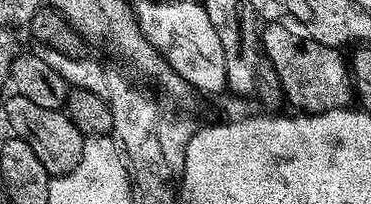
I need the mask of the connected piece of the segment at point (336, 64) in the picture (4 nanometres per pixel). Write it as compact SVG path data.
M267 21L262 24L261 31L261 51L267 54L267 59L271 62L270 70L273 72L282 94L287 95L287 99L292 103L292 108L298 109L303 113L322 115L324 111L338 111L346 108L347 103L353 99L353 80L351 78L351 68L342 50L334 47L326 47L311 38L306 33L300 33L294 26L288 25L283 21Z

